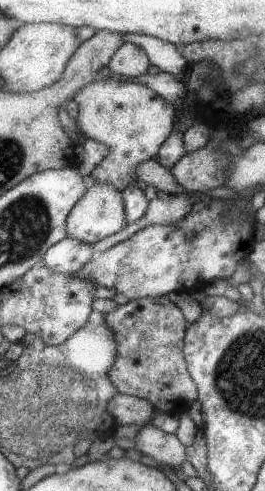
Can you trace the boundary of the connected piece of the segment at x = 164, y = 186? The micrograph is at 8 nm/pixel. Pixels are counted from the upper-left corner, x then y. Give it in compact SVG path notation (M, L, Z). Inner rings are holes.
M156 161L141 162L135 168L135 177L140 186L152 185L165 194L184 194L186 191L176 183L168 168L160 166Z

